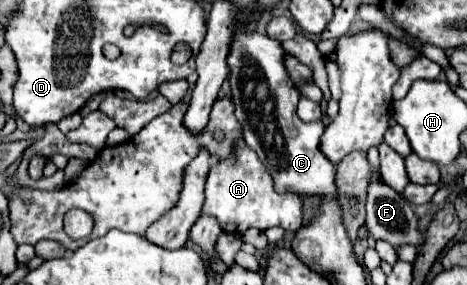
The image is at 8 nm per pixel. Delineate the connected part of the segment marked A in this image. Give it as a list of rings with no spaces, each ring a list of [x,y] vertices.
[[[242,138],[236,140],[230,158],[212,164],[206,180],[204,212],[216,216],[222,230],[230,234],[240,234],[250,226],[258,230],[282,226],[284,230],[294,232],[302,224],[302,200],[292,194],[276,194],[270,174],[256,158],[256,152],[248,150]]]

